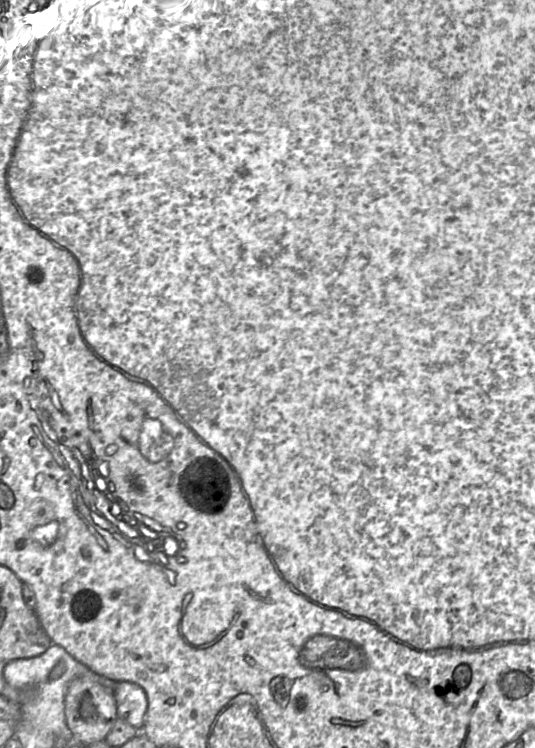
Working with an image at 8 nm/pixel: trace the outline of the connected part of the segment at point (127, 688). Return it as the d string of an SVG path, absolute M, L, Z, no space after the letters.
M120 681L113 683L117 715L141 732L148 707L145 691L136 683Z

